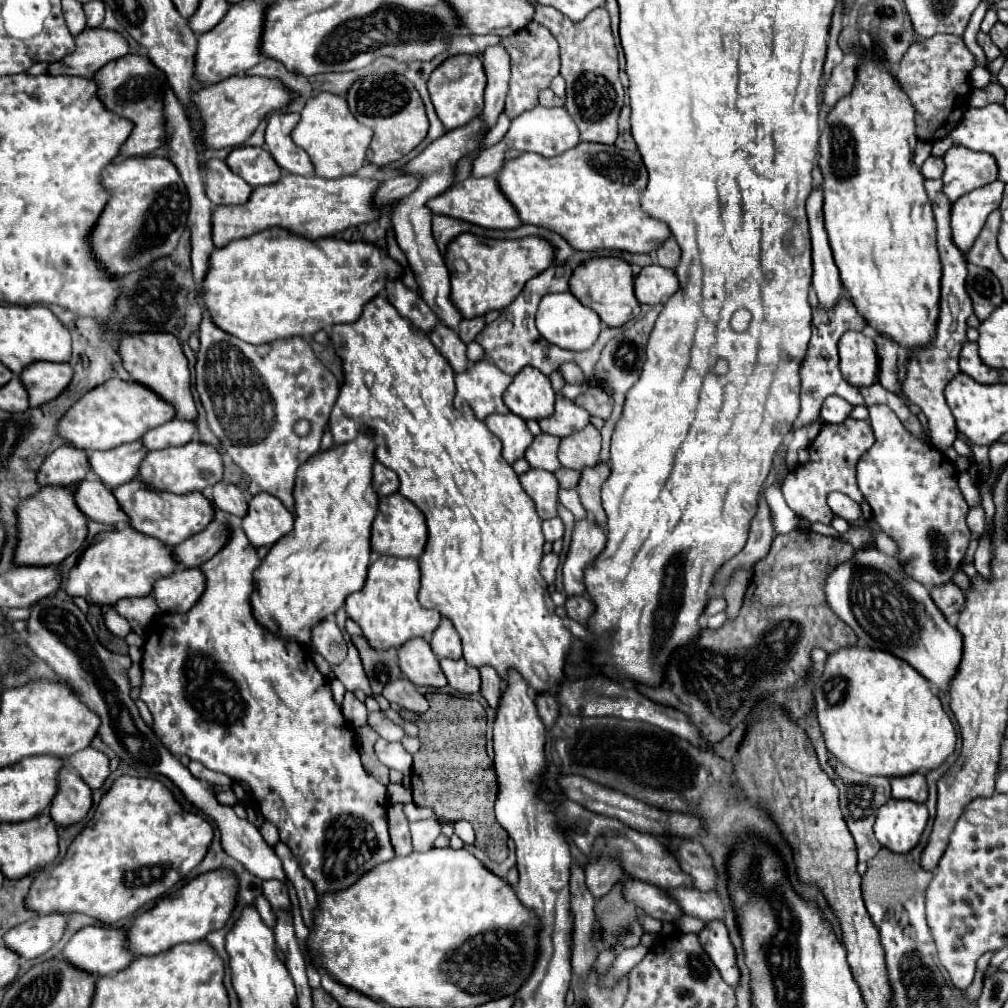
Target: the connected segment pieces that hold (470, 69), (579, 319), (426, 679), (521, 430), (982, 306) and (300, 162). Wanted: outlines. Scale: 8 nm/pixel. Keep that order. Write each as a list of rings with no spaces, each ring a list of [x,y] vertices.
[[[454,55],[434,69],[428,81],[428,91],[438,119],[448,131],[468,125],[472,119],[476,119],[482,113],[486,81],[488,77],[484,73],[480,55]]]
[[[570,291],[550,293],[540,301],[540,307],[536,313],[536,327],[548,343],[558,345],[568,351],[590,349],[602,331],[600,317],[590,307],[584,307]]]
[[[410,639],[398,649],[398,665],[414,685],[444,687],[446,677],[426,639]]]
[[[494,413],[486,419],[486,427],[502,441],[502,457],[510,465],[522,459],[526,453],[526,447],[530,447],[530,443],[534,441],[532,433],[526,427],[526,421],[514,413],[508,413],[508,415]]]
[[[968,263],[968,277],[966,277],[966,291],[974,305],[974,315],[984,321],[988,315],[1002,305],[1002,287],[992,271]]]
[[[274,113],[266,127],[266,149],[282,169],[294,175],[314,175],[310,157],[292,141],[292,129],[298,119],[298,113]]]

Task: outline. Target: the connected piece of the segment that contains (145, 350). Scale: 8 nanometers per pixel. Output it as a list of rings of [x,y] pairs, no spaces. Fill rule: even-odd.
[[[116,331],[118,339],[118,355],[124,363],[124,369],[132,375],[134,381],[150,387],[160,397],[164,397],[168,403],[176,407],[178,419],[196,419],[196,407],[190,391],[190,371],[188,371],[188,359],[182,351],[182,345],[178,339],[170,333],[146,333],[146,335],[122,335],[122,331]]]

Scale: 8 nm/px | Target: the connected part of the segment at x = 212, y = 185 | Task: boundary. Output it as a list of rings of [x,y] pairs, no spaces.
[[[208,159],[208,171],[204,175],[206,179],[206,195],[212,201],[212,205],[244,205],[250,195],[252,187],[238,175],[230,171],[226,161],[220,159]]]

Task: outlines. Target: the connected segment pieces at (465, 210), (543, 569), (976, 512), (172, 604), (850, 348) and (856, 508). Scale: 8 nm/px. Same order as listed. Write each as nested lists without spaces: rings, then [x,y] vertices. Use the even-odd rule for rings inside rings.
[[[470,177],[450,189],[446,189],[442,195],[430,199],[428,207],[432,209],[432,213],[438,215],[448,215],[454,219],[462,219],[486,229],[516,229],[522,225],[518,211],[514,209],[512,203],[508,203],[506,195],[500,191],[500,185],[496,183],[494,177]]]
[[[554,553],[544,555],[544,559],[542,559],[542,563],[540,563],[540,573],[542,573],[542,577],[546,579],[548,585],[554,585],[558,563],[560,563],[560,559],[558,559],[558,555],[554,555]]]
[[[974,507],[974,509],[970,509],[970,513],[968,513],[968,527],[970,527],[970,531],[984,531],[986,529],[986,519],[984,519],[984,509],[982,507]]]
[[[178,569],[154,585],[154,597],[162,613],[186,613],[202,597],[206,579],[200,569]]]
[[[846,331],[846,335],[838,341],[838,353],[842,375],[854,387],[868,387],[878,381],[878,355],[874,339],[866,333]]]
[[[832,493],[832,495],[828,495],[828,505],[830,505],[830,509],[834,511],[834,515],[846,519],[848,523],[862,519],[862,509],[860,509],[860,505],[854,503],[850,497],[846,497],[846,495],[842,495],[842,493]]]

